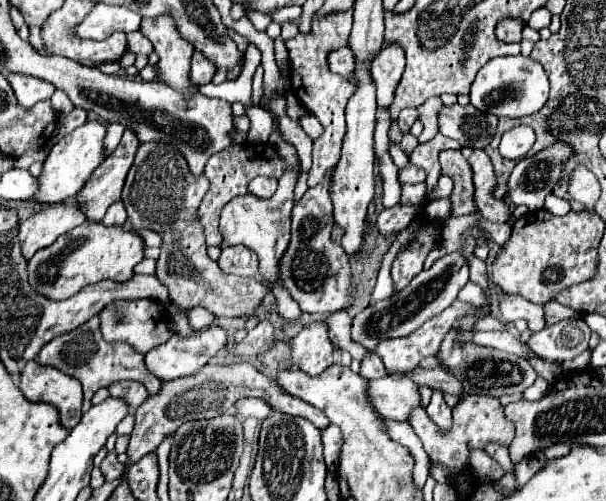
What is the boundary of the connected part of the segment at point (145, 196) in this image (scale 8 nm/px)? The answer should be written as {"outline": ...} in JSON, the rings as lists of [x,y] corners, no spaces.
{"outline":[[[145,142],[139,144],[137,154],[135,154],[135,162],[125,178],[125,186],[123,186],[123,194],[121,194],[121,202],[127,208],[129,214],[129,226],[131,228],[147,228],[153,230],[157,234],[163,236],[163,244],[161,244],[161,256],[157,258],[157,272],[155,276],[161,280],[161,284],[167,286],[169,290],[169,298],[171,302],[181,310],[177,314],[171,314],[171,332],[179,334],[179,336],[191,336],[195,330],[187,320],[185,310],[191,308],[207,308],[209,312],[217,314],[217,316],[229,316],[229,318],[251,318],[255,316],[257,308],[263,304],[263,298],[269,292],[269,286],[261,280],[261,278],[245,278],[245,276],[233,276],[233,274],[223,274],[221,268],[217,266],[217,262],[213,262],[207,256],[207,246],[205,246],[205,234],[203,228],[197,220],[197,208],[205,196],[205,192],[209,190],[209,180],[201,174],[201,176],[193,176],[189,172],[189,166],[185,162],[185,158],[181,156],[181,152],[177,148],[173,148],[171,144],[165,142]]]}

